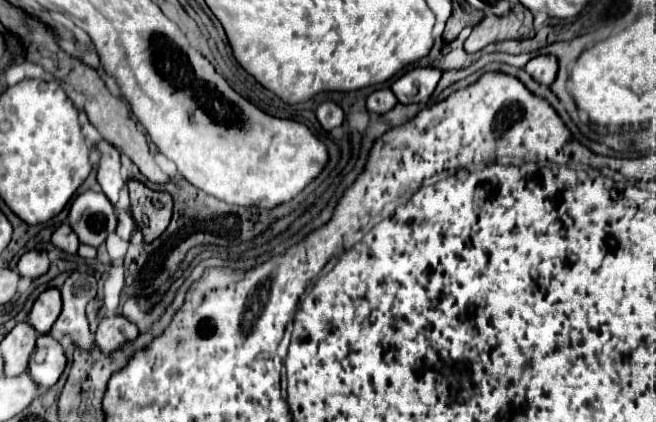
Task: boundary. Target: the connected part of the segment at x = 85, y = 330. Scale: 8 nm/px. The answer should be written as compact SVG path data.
M71 274L63 288L63 310L55 322L55 328L73 340L73 344L85 352L93 352L95 338L89 332L89 324L85 318L85 306L95 298L97 280L89 274Z

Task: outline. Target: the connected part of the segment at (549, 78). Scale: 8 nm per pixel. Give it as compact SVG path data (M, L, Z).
M537 56L527 62L527 74L541 86L551 86L557 76L557 58L555 56Z

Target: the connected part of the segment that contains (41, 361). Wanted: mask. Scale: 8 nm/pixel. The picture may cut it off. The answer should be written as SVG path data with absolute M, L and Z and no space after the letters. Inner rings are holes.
M49 334L39 336L35 350L29 358L29 368L27 368L31 380L41 390L47 390L59 380L63 368L65 368L63 348Z

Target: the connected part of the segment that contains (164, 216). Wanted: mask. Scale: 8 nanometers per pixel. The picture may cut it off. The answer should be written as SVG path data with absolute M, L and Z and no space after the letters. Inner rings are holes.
M129 180L129 198L131 198L131 214L137 222L137 228L143 232L147 244L159 238L171 222L173 202L167 192L153 192L147 186Z

